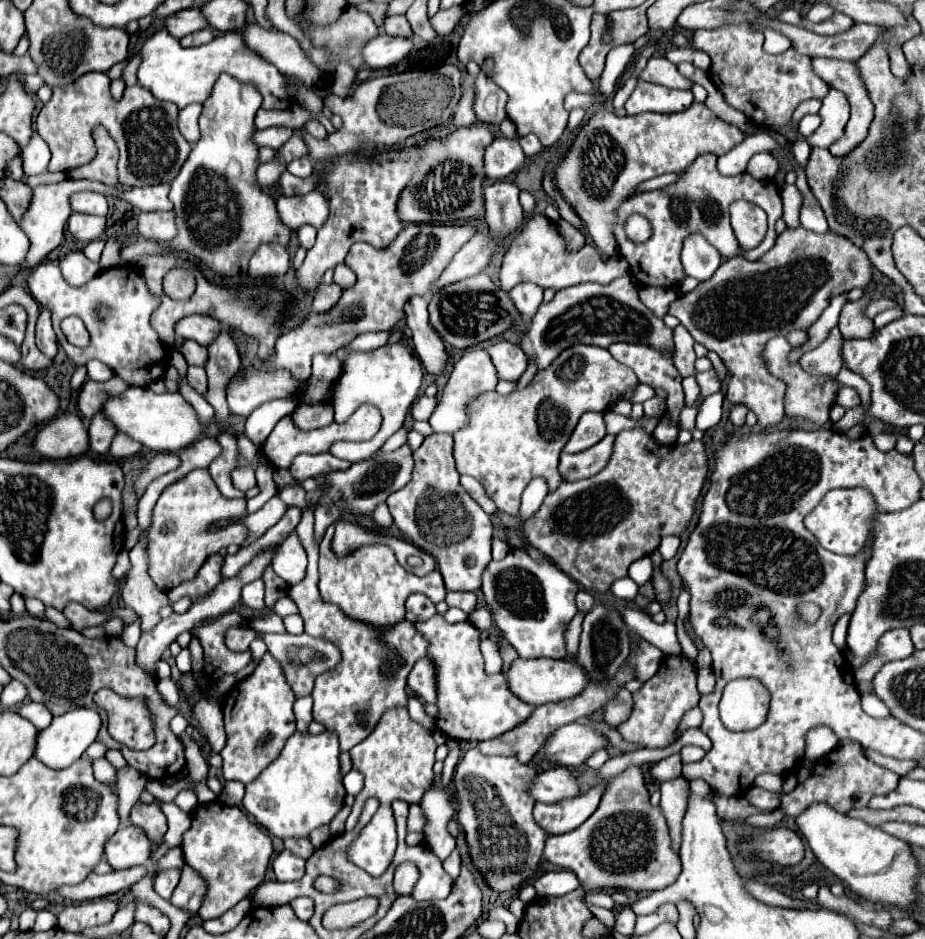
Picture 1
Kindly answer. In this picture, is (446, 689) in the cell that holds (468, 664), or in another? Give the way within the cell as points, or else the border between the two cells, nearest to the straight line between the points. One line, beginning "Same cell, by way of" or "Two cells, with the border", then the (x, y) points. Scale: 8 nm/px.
Same cell, by way of (460, 678)

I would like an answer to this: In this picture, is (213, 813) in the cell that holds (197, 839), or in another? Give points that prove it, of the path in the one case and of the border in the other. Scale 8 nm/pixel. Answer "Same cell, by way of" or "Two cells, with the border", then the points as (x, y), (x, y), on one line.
Same cell, by way of (210, 826)

